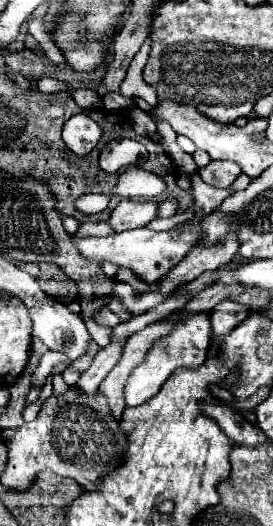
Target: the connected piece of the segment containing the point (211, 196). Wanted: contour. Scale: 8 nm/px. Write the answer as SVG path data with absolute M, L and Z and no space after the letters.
M193 174L193 196L195 196L195 216L205 216L213 210L213 206L219 206L223 198L231 194L231 190L217 190L205 182L201 182L199 174Z

